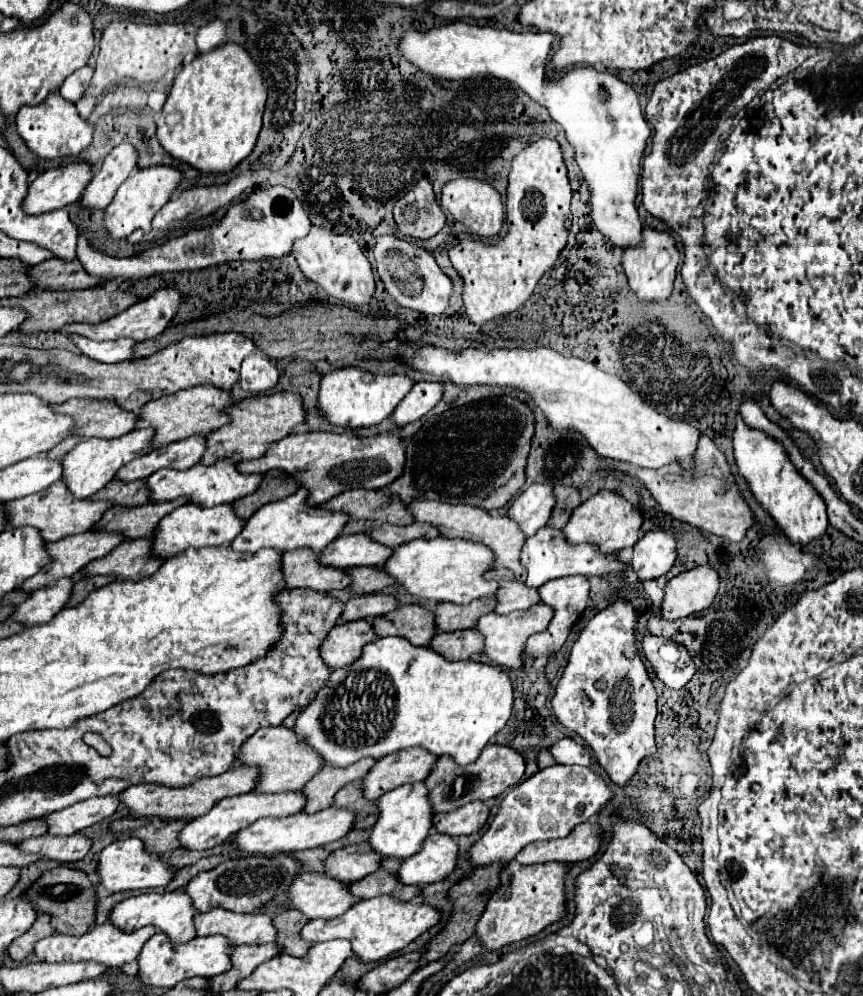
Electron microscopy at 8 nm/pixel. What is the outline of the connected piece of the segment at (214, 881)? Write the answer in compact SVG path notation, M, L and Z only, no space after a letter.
M286 855L278 857L240 857L240 859L230 859L226 863L220 863L212 871L196 875L184 891L190 895L192 905L196 911L212 911L216 907L222 907L226 911L234 913L254 913L258 911L258 905L262 901L270 901L274 893L282 893L286 885L298 875L300 865Z

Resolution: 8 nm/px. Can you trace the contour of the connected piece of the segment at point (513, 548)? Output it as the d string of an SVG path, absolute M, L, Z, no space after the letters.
M426 499L408 503L406 511L414 517L414 521L428 523L428 525L436 527L442 537L466 539L466 541L474 541L474 543L486 545L494 553L494 569L506 567L506 569L510 569L514 573L516 581L524 581L526 579L526 571L522 569L522 565L518 561L518 553L520 553L526 537L522 537L518 533L518 525L514 525L506 517L490 517L484 509L474 509L470 505L450 505L450 503L426 501Z

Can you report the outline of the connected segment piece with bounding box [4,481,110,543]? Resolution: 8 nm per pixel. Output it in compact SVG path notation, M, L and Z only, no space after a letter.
M56 481L54 485L50 485L44 491L26 495L22 499L14 499L4 503L6 509L6 525L10 527L34 527L40 531L40 537L46 543L52 541L60 541L62 537L68 535L76 535L76 533L84 533L88 531L100 517L102 513L108 509L110 505L98 503L98 501L88 501L88 499L74 499L70 497L70 491L66 489L66 485L62 485L62 481Z

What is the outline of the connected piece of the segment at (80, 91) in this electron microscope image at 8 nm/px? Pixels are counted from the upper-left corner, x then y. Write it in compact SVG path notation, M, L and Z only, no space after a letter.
M90 65L74 71L70 77L64 79L64 83L60 87L60 95L66 101L70 101L70 103L76 103L78 99L82 99L84 93L86 93L86 89L88 89L88 85L90 85L92 73L94 73L94 69Z

